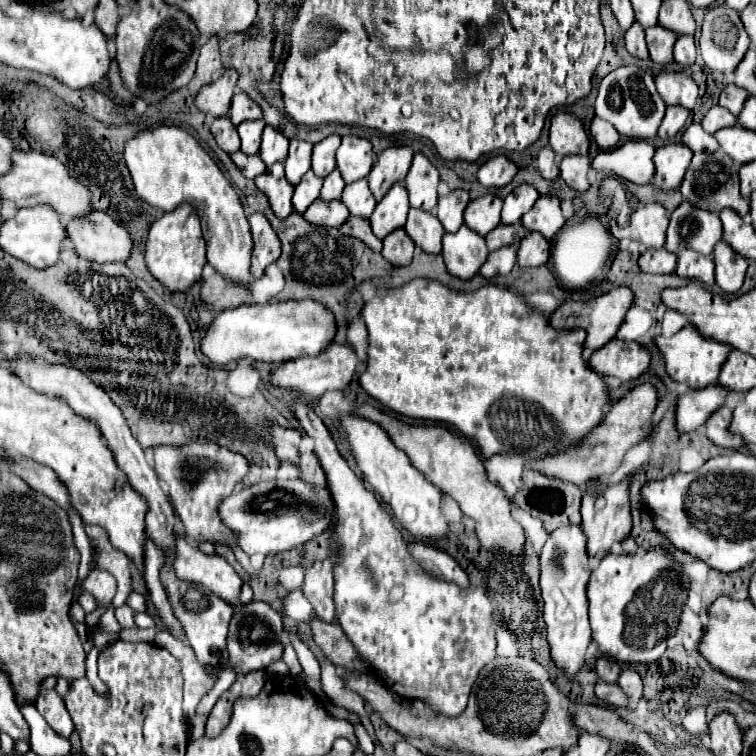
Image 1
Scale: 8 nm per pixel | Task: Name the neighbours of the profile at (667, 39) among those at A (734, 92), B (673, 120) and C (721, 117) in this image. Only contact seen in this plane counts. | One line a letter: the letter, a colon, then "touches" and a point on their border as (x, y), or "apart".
A: apart
B: apart
C: apart

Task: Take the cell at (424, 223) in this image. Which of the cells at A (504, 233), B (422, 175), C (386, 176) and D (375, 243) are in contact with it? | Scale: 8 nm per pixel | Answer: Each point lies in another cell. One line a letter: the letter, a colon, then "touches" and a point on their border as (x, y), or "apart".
A: apart
B: touches (421, 209)
C: apart
D: apart

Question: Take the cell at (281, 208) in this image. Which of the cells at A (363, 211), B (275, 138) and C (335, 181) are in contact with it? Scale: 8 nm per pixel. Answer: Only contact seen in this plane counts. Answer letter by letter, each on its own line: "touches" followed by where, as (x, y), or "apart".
A: apart
B: touches (274, 164)
C: apart

